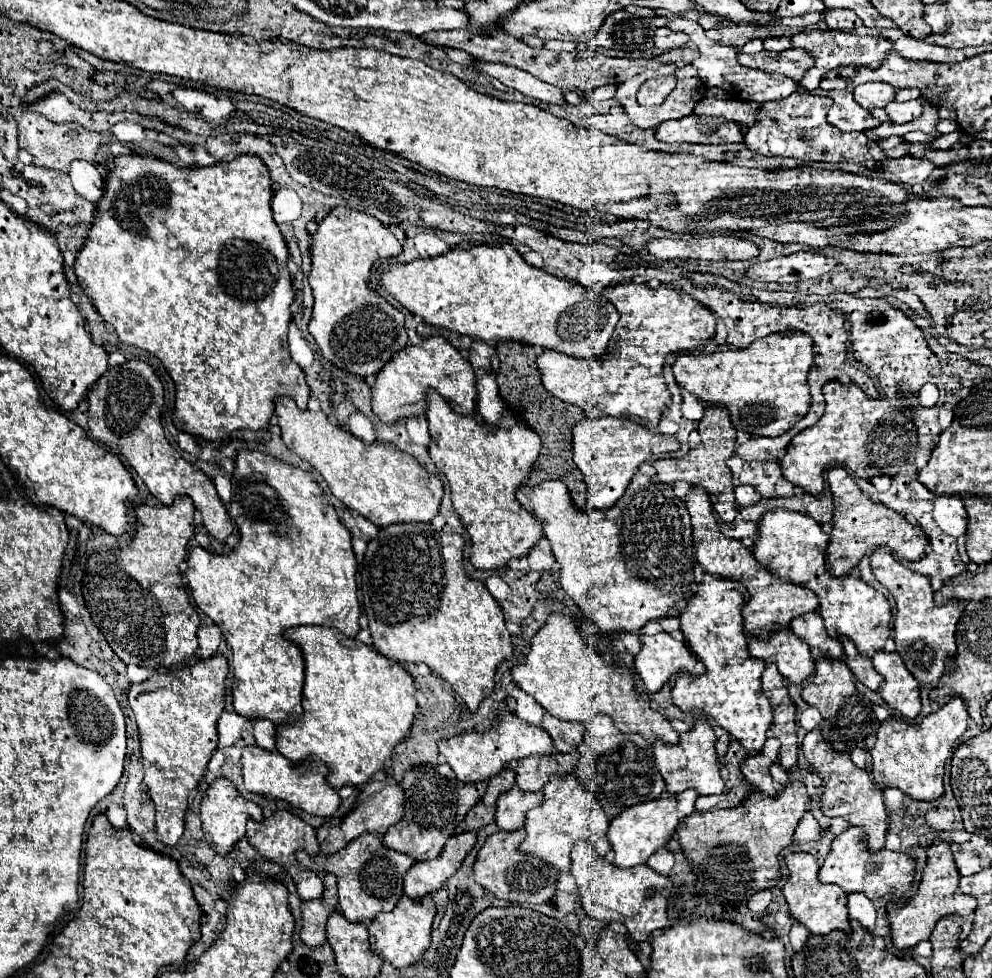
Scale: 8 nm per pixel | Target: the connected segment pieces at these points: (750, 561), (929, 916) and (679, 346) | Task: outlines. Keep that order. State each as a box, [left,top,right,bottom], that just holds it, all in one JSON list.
[[686,488,818,638],[886,846,976,950],[536,284,716,432]]

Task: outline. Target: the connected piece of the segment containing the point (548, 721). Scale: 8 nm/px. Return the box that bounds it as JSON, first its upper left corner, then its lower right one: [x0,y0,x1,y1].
[542,714,584,752]

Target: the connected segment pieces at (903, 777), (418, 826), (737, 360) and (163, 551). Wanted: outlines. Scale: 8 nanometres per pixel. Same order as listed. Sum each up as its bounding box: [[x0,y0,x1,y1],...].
[[872,698,968,802],[386,764,486,862],[672,332,812,436],[82,496,200,668]]

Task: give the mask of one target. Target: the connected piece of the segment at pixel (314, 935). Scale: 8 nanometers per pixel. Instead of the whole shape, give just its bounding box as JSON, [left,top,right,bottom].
[300,876,338,948]

